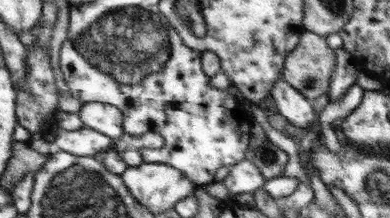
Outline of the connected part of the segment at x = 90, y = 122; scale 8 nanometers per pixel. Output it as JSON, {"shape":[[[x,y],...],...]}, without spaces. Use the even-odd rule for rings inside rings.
{"shape":[[[102,102],[85,103],[79,116],[84,127],[97,130],[113,140],[126,136],[124,128],[126,118],[118,106]]]}

